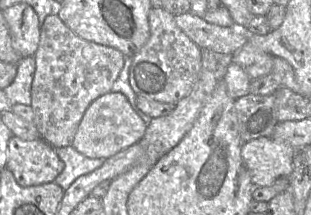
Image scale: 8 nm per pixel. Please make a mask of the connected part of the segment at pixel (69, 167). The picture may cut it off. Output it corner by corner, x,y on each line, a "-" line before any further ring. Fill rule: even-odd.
72,146
57,147
54,149
64,163
64,169
55,178
54,183
62,187
64,191
68,189
78,177
91,173
99,168
106,160
102,158
88,158

